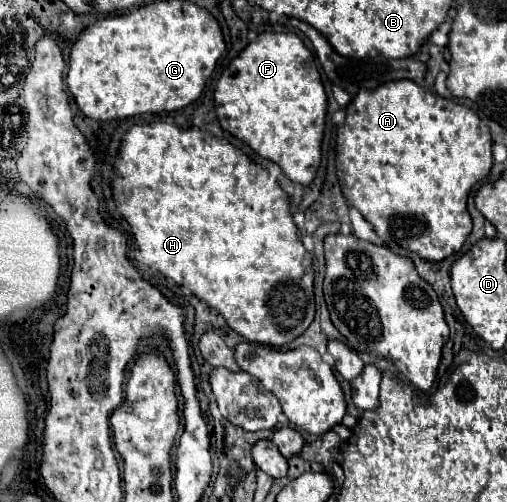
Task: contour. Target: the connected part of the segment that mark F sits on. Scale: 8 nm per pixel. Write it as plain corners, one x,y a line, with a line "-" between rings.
262,33
252,41
236,59
230,61
222,73
214,91
216,115
228,133
248,143
260,157
270,159
282,167
282,171
300,185
310,185
322,161
322,139
326,125
328,97
316,69
312,51
294,33

